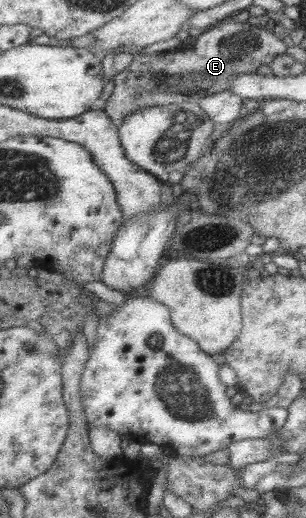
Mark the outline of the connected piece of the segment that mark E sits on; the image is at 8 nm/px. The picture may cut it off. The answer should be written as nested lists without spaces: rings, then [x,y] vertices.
[[[225,20],[223,23],[201,33],[193,45],[180,45],[168,52],[159,52],[151,55],[136,55],[132,63],[120,73],[116,73],[115,87],[112,94],[102,106],[114,123],[119,127],[129,115],[135,111],[151,106],[184,103],[187,101],[200,102],[205,96],[229,90],[231,81],[239,73],[257,72],[260,64],[268,65],[275,55],[285,53],[286,45],[282,37],[267,31],[262,26],[255,26],[245,22]]]

